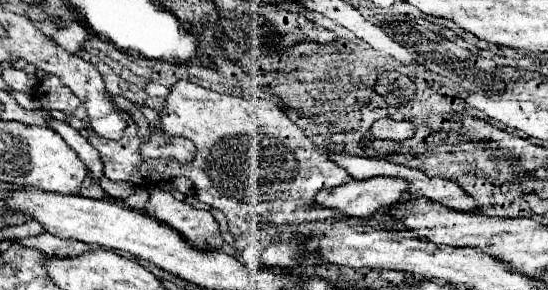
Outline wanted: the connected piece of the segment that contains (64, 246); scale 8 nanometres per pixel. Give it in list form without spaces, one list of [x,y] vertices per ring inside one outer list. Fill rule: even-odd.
[[[43,232],[39,236],[29,236],[29,238],[17,238],[17,242],[27,248],[35,246],[37,250],[41,250],[53,258],[73,258],[73,256],[79,256],[79,254],[91,250],[91,246],[83,246],[83,242],[79,242],[79,240],[71,240],[71,238],[61,240],[49,232]]]

